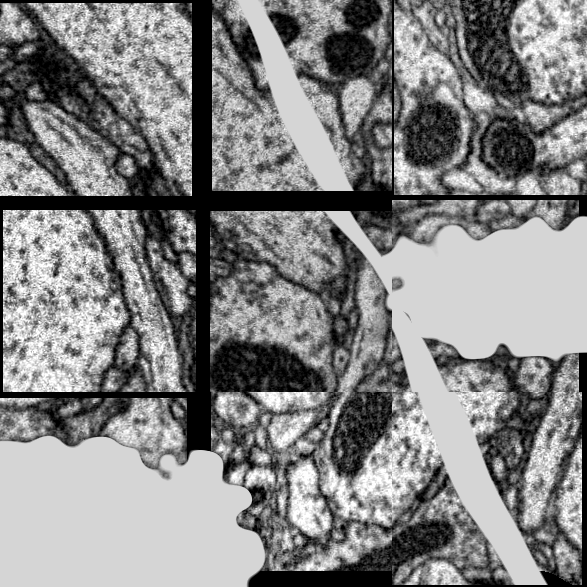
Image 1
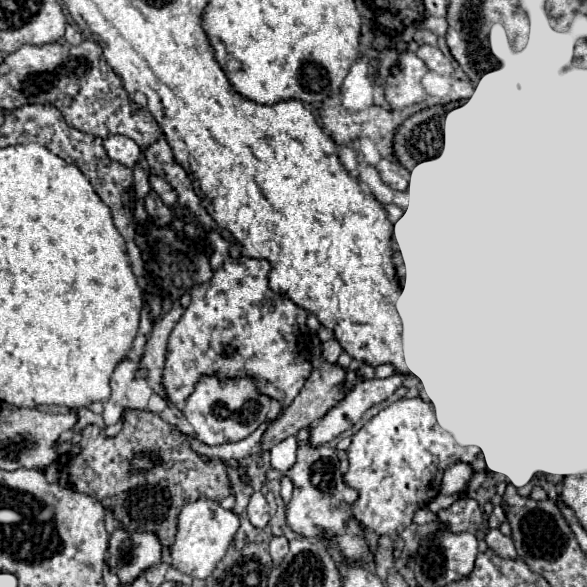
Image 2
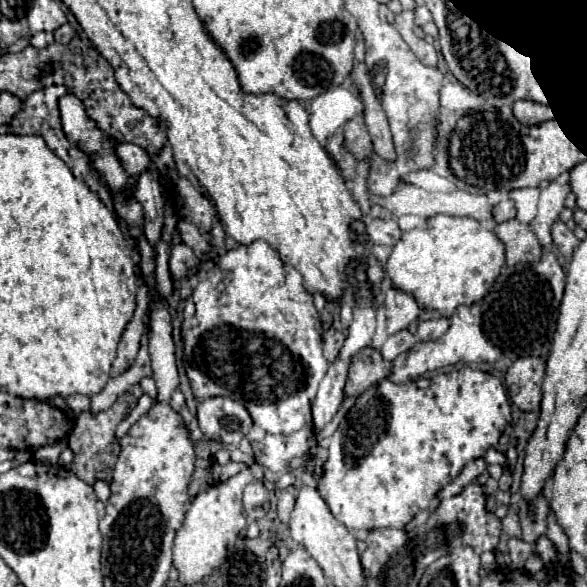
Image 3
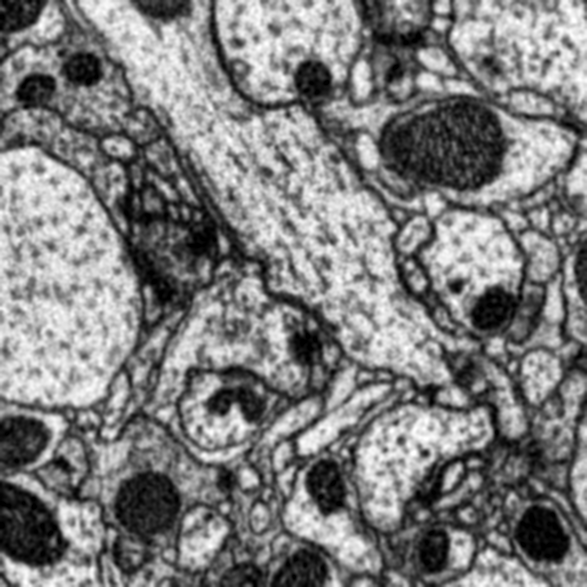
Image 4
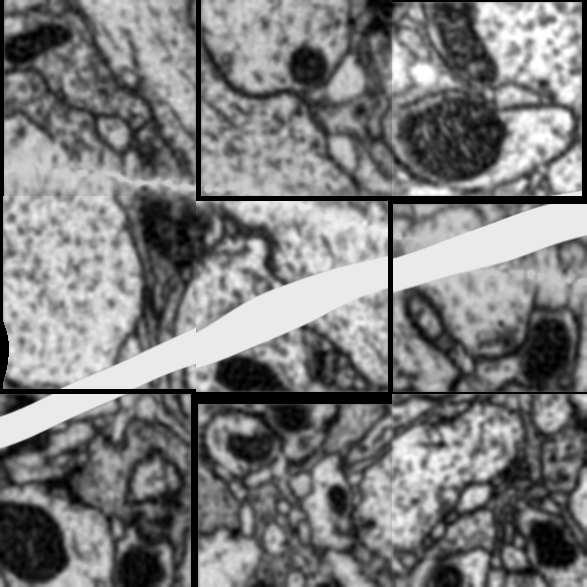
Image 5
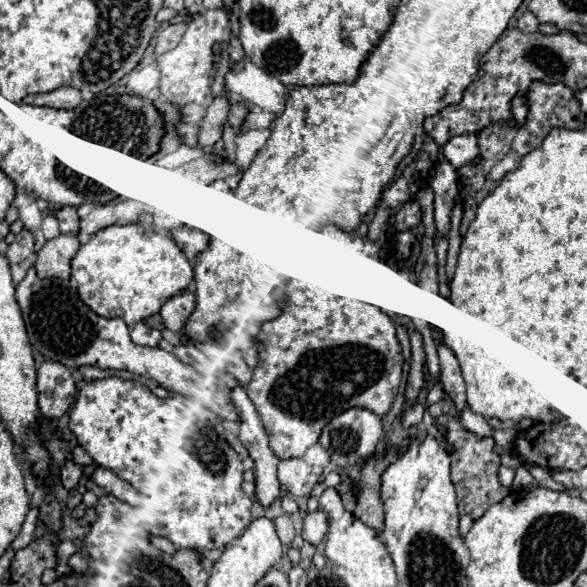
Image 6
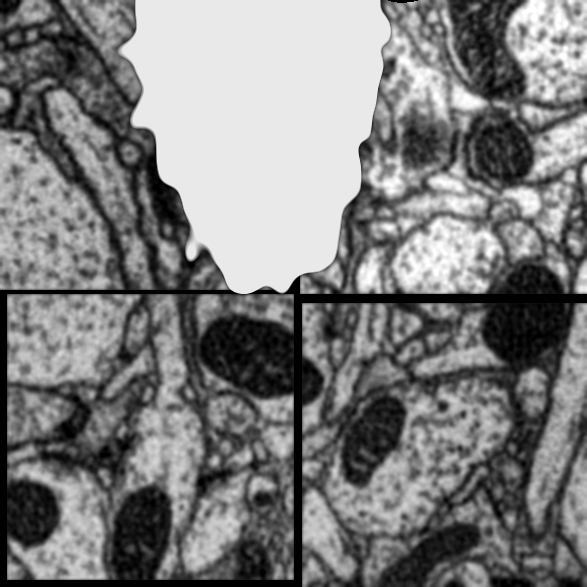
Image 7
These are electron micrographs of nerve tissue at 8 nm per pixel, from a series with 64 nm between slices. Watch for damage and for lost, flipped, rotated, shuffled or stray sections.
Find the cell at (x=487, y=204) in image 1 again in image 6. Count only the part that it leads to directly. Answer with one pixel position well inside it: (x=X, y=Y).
(x=68, y=222)

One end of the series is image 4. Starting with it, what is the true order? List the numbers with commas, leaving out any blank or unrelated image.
4, 2, 5, 6, 3, 7, 1

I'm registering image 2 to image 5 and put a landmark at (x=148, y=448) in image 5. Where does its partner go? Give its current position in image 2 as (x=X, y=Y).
(x=140, y=431)

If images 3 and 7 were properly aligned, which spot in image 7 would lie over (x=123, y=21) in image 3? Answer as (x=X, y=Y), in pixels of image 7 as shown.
(x=113, y=17)

